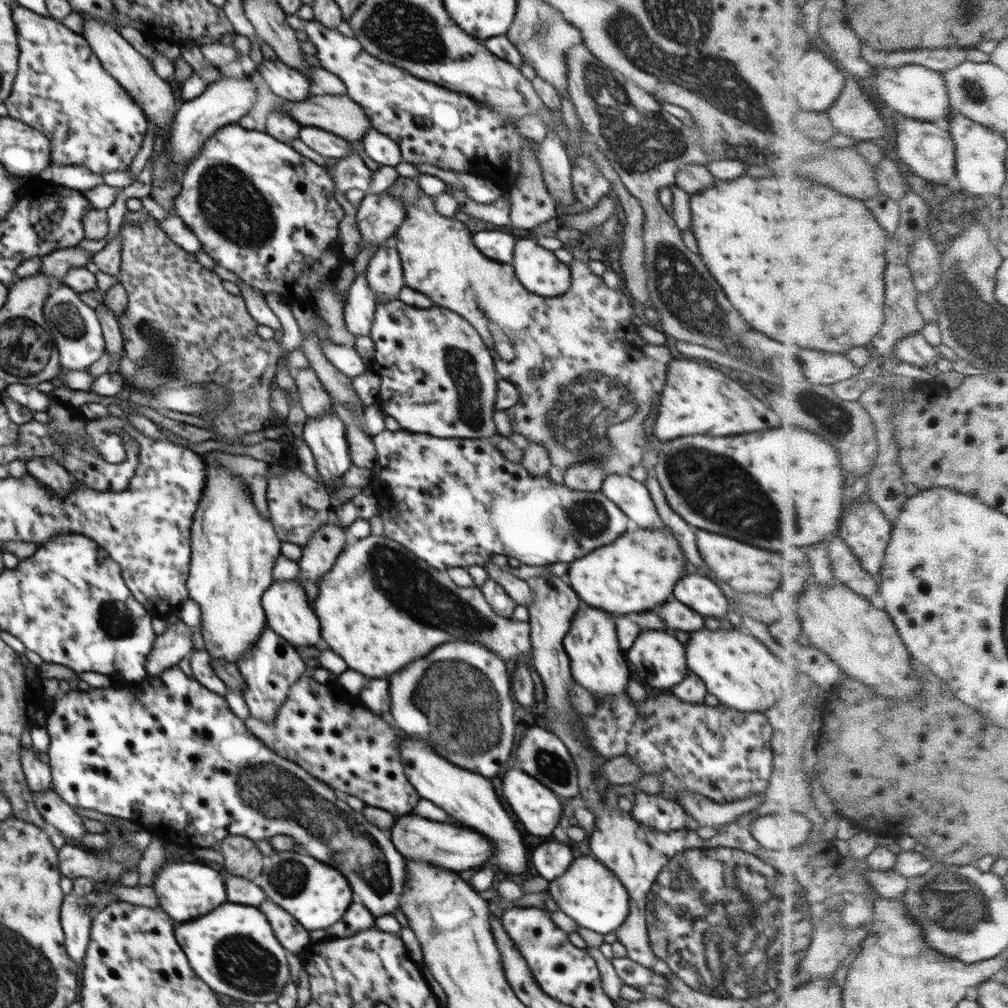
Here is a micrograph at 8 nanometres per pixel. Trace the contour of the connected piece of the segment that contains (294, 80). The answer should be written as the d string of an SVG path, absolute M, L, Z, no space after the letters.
M264 59L258 68L259 78L264 79L274 94L285 100L298 102L313 94L311 82L304 73L284 64L282 61Z

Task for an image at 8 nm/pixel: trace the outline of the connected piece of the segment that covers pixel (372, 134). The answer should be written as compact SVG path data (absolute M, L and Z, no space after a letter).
M374 127L366 132L362 144L364 144L366 156L381 166L396 167L397 164L403 162L398 144L388 135L378 132Z

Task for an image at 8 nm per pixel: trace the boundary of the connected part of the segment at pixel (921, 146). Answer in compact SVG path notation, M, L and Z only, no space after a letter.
M905 116L896 126L898 130L898 155L911 173L923 177L935 185L947 185L952 178L959 177L957 170L958 147L952 132L940 128L936 123Z

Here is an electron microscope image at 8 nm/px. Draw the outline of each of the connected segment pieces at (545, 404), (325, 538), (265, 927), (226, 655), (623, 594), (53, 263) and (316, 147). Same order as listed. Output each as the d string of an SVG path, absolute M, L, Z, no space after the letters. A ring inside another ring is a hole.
M399 177L393 186L390 186L385 193L388 196L396 196L396 198L404 204L404 208L406 208L407 217L400 225L400 229L398 229L398 231L393 235L393 246L398 249L403 266L403 279L405 286L420 291L437 307L448 308L471 323L483 339L484 344L490 349L490 354L493 356L493 361L495 362L496 372L499 375L499 378L504 378L506 382L511 382L518 389L520 400L514 406L511 406L506 410L507 416L511 422L512 433L518 432L518 434L525 436L529 442L536 442L536 445L542 445L550 457L551 464L558 466L562 471L565 471L573 464L577 464L577 462L585 462L585 460L602 460L603 463L601 468L604 469L606 475L630 475L632 467L640 465L644 453L652 449L652 442L659 443L658 448L660 448L660 440L653 432L650 438L642 424L644 424L646 418L650 416L651 410L653 410L653 402L656 406L658 405L662 389L666 382L666 370L674 358L665 345L653 345L647 343L642 337L640 337L638 329L636 329L637 324L633 322L635 317L634 313L637 311L637 308L628 294L608 288L604 284L603 278L592 273L587 262L583 262L582 260L576 261L575 267L573 268L575 279L571 281L570 288L564 294L554 298L544 298L532 292L528 292L515 275L515 270L511 263L500 263L484 256L484 254L476 248L476 245L474 245L474 242L472 241L473 234L468 230L466 225L458 221L455 217L446 218L445 216L440 215L440 213L436 211L436 206L434 205L435 198L426 195L425 192L421 190L420 186L418 186L418 182L414 182L414 180L408 178ZM490 322L496 324L496 326L498 326L498 328L508 336L515 349L515 357L512 361L505 361L498 355L498 353L496 353L494 338L490 333Z
M331 521L322 524L310 537L309 543L301 547L301 557L298 560L298 578L304 577L315 584L328 572L338 555L343 551L346 537L344 528Z
M226 901L212 912L191 920L180 922L174 927L174 934L178 944L188 957L194 972L213 990L215 994L226 994L236 1000L255 1002L274 1002L282 989L290 980L289 962L286 958L287 950L274 935L266 915L255 906L234 904Z
M205 463L207 468L207 481L205 488L203 488L203 495L201 496L201 502L198 503L197 512L195 512L194 520L191 530L191 561L189 568L189 575L187 578L187 589L189 592L189 598L194 600L198 604L201 610L201 623L198 626L199 631L202 633L204 644L206 646L205 650L208 652L212 658L228 661L228 663L236 664L236 661L242 657L242 654L246 651L250 651L252 647L258 642L261 637L263 630L265 630L265 625L267 624L267 618L265 610L261 605L261 596L266 592L266 589L273 583L273 566L275 565L276 559L281 553L281 540L278 538L276 531L274 530L272 521L270 519L264 519L258 513L254 503L252 502L252 494L247 494L245 492L244 480L241 477L234 476L232 473L228 472L225 467L208 465Z
M638 528L624 533L608 546L597 548L569 566L568 584L582 603L612 614L652 610L672 596L676 582L686 574L686 556L671 529Z
M72 247L53 251L41 259L40 273L51 276L54 286L62 285L64 275L71 268L92 267L93 255Z
M314 126L301 127L298 138L320 156L339 160L351 152L351 143Z

